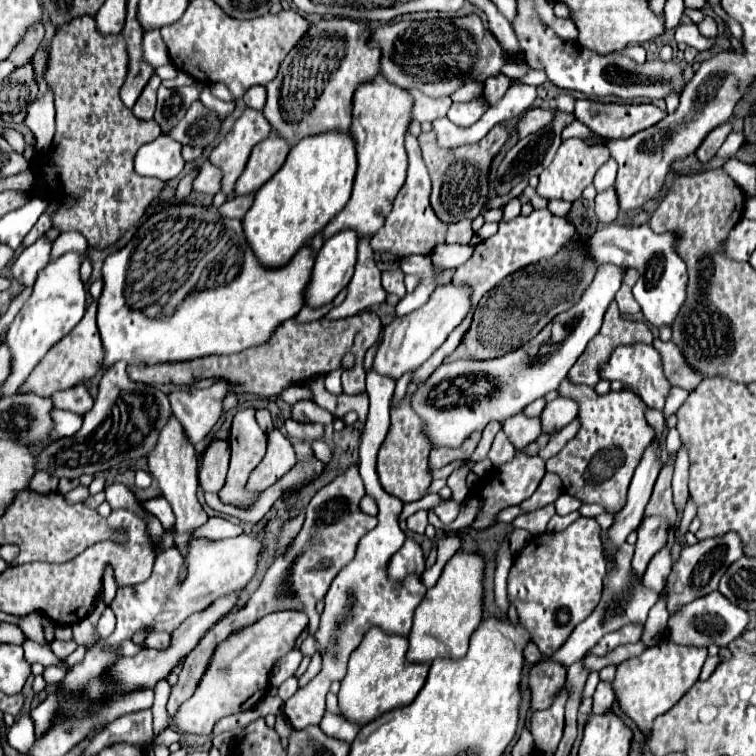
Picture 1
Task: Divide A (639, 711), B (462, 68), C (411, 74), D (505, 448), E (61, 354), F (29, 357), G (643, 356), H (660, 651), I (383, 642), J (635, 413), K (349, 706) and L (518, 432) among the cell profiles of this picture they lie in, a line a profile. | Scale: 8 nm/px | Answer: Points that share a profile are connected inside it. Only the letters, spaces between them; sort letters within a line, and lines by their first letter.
A H
B C
D
E
F
G
I K
J
L

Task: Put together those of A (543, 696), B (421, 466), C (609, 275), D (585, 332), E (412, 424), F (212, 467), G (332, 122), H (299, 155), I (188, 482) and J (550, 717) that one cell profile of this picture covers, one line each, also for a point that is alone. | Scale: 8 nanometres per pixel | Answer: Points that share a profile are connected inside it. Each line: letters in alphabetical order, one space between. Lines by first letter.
A
B E
C D
F
G
H
I
J

